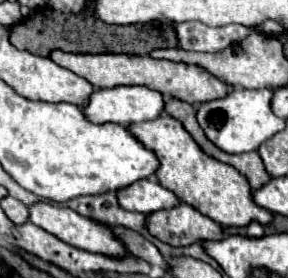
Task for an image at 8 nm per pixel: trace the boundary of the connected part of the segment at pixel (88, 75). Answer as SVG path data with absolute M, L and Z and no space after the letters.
M52 51L50 59L58 63L60 67L70 69L72 73L84 77L90 81L96 89L106 89L106 87L120 87L120 85L144 85L154 91L160 91L164 97L174 97L180 101L186 101L194 107L206 101L222 99L230 93L230 87L208 73L206 69L198 65L186 65L186 63L174 63L174 61L162 61L162 59L152 59L152 57L140 57L140 55L74 55L74 53L64 53L64 51Z

